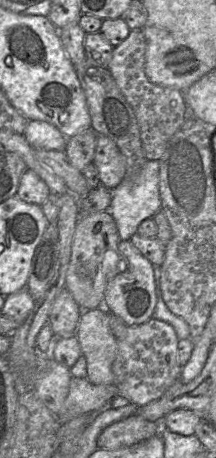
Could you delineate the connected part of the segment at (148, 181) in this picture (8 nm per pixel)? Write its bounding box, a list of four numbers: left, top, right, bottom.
[109,160,161,240]

